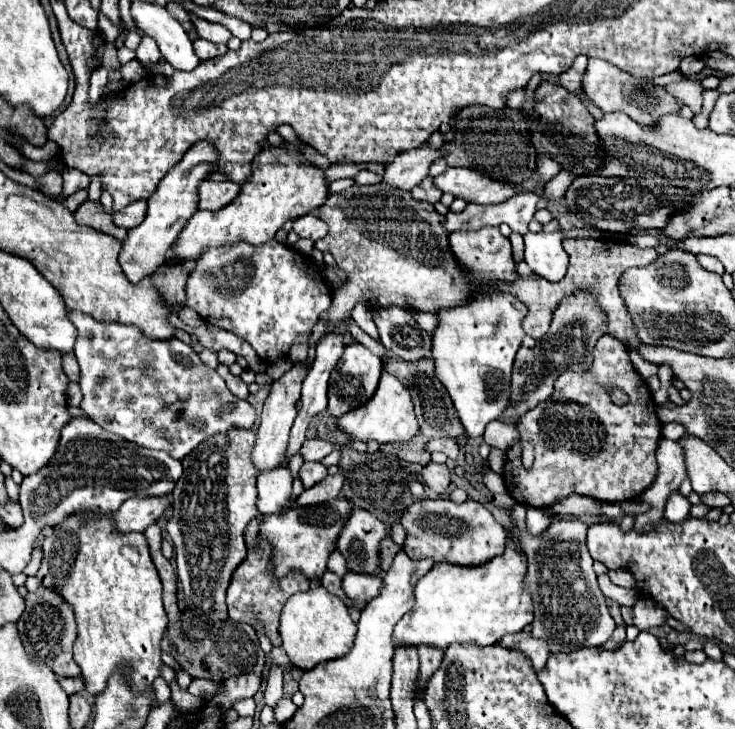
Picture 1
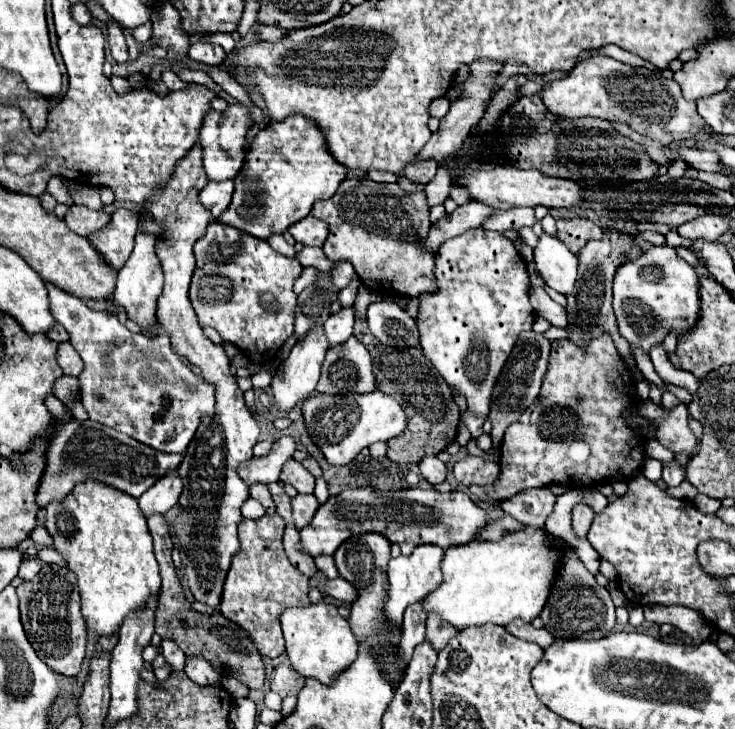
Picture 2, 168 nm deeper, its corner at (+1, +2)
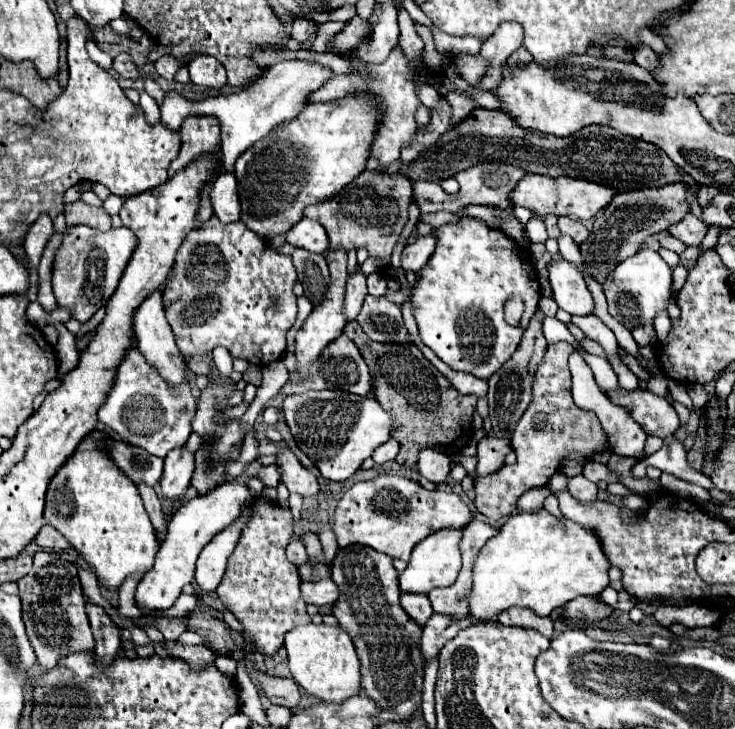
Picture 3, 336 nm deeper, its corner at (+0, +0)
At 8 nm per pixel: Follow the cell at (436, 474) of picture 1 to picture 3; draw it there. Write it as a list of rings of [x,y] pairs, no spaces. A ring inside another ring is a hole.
[[[426,448],[420,452],[418,458],[418,472],[434,482],[434,484],[442,484],[450,472],[450,458],[434,448]]]

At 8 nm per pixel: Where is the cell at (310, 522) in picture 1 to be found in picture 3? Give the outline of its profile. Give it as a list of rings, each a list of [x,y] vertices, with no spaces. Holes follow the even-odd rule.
[[[380,474],[372,480],[354,484],[344,498],[338,502],[334,514],[334,534],[338,538],[338,546],[364,544],[378,552],[384,552],[392,558],[410,560],[412,548],[442,528],[462,528],[472,520],[472,512],[460,500],[458,494],[442,492],[442,490],[424,490],[418,482],[408,480],[404,476]]]

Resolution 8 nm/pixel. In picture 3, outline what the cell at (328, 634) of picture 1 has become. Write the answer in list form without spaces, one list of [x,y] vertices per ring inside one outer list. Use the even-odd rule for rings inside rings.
[[[306,624],[296,626],[286,634],[288,668],[300,688],[322,702],[342,704],[360,690],[360,662],[350,636],[340,626]]]

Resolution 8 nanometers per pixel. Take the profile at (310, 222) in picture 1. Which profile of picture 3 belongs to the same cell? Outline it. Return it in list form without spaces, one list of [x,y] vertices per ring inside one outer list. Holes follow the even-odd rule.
[[[302,218],[296,226],[286,234],[286,242],[296,248],[306,248],[310,252],[326,252],[328,250],[328,234],[326,230],[308,218]]]

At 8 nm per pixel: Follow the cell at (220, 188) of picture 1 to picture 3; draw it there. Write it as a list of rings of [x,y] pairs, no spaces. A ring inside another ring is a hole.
[[[224,172],[216,178],[216,182],[210,188],[210,202],[214,208],[214,214],[230,224],[240,220],[240,202],[238,202],[238,190],[236,190],[236,178],[232,172]]]

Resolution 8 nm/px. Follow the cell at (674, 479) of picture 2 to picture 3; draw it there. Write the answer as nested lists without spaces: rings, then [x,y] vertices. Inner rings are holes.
[[[674,436],[664,438],[664,444],[662,444],[662,448],[660,448],[656,454],[652,454],[652,456],[648,456],[648,458],[636,463],[632,467],[633,476],[635,478],[645,477],[646,468],[649,465],[660,468],[662,472],[674,474],[674,476],[678,476],[680,480],[686,480],[686,482],[692,482],[692,484],[700,484],[700,486],[704,486],[706,490],[712,490],[712,488],[714,488],[712,480],[710,480],[706,474],[696,472],[694,468],[688,466],[684,444],[678,442]]]

